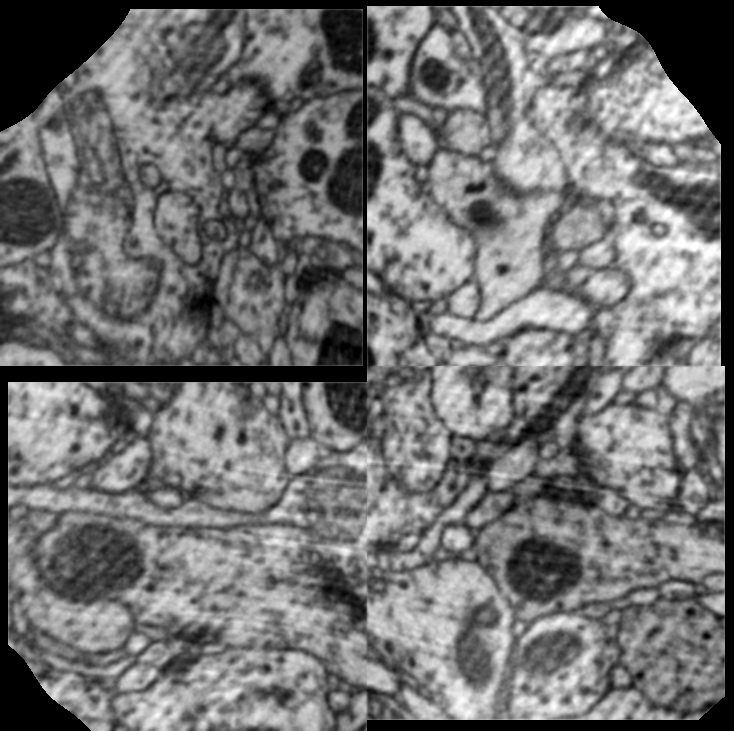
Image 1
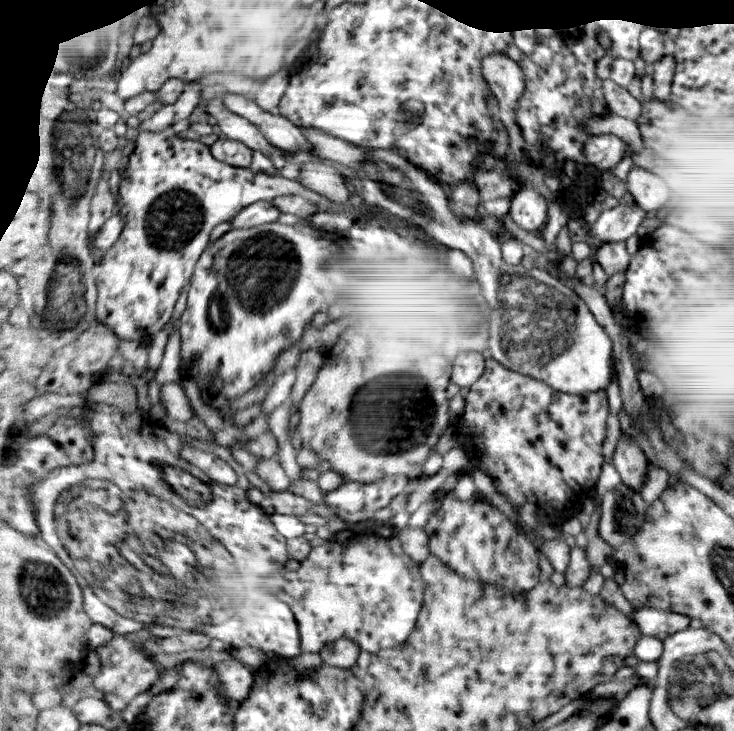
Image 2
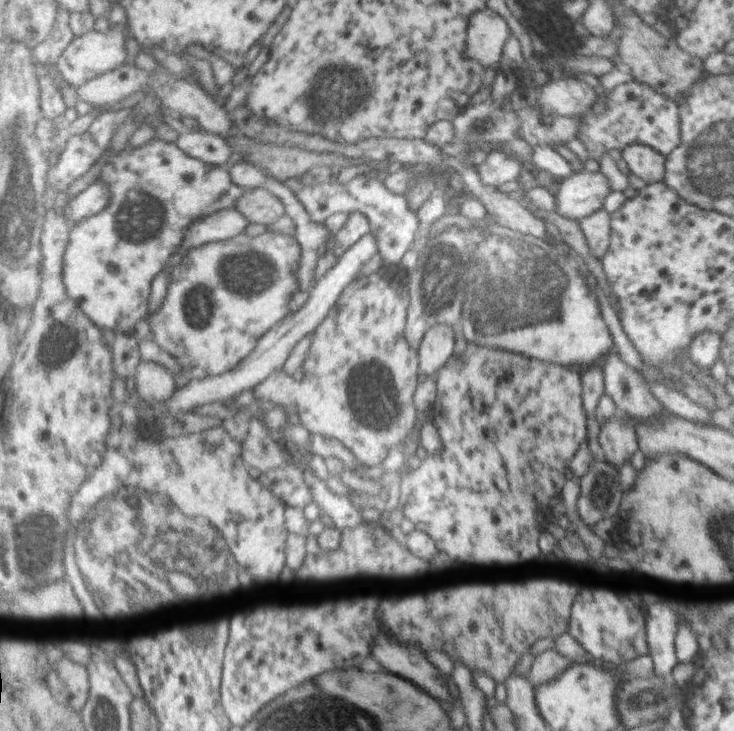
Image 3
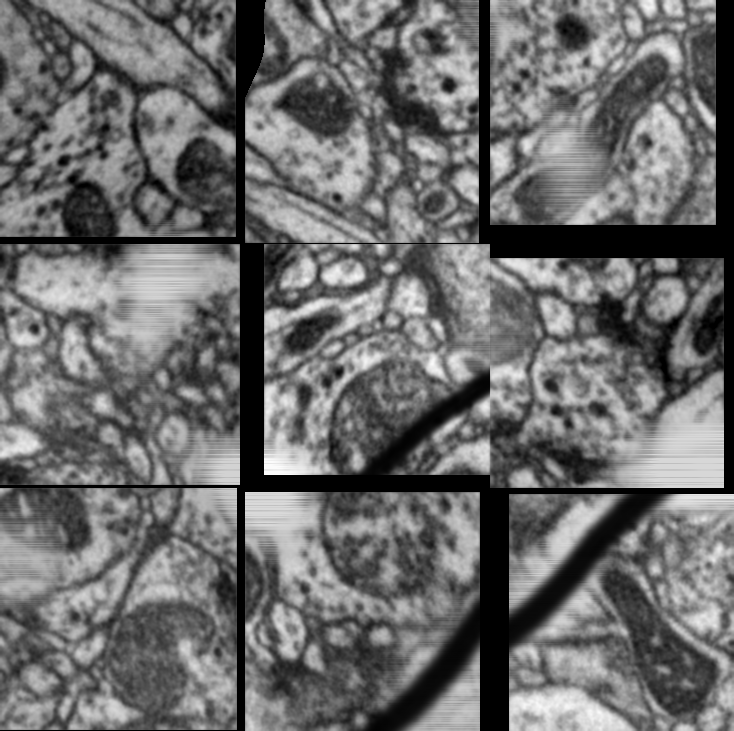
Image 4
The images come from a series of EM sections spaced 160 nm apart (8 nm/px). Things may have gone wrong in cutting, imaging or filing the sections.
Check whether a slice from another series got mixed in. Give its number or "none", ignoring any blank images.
none

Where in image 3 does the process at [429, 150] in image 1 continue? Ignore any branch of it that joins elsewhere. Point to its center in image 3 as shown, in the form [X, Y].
[228, 225]

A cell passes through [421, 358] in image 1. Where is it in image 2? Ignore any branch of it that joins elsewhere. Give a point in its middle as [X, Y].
[469, 365]

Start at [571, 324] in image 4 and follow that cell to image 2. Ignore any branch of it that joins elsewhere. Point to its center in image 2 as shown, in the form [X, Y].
[647, 186]

